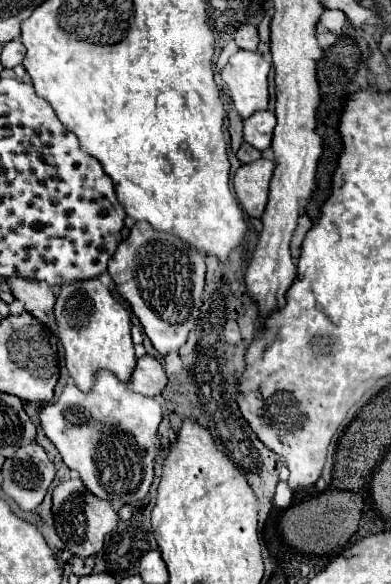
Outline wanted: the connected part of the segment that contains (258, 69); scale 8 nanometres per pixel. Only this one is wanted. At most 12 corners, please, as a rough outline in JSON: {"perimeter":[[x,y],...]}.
{"perimeter":[[239,49],[221,79],[245,119],[267,109],[271,65],[259,51]]}

